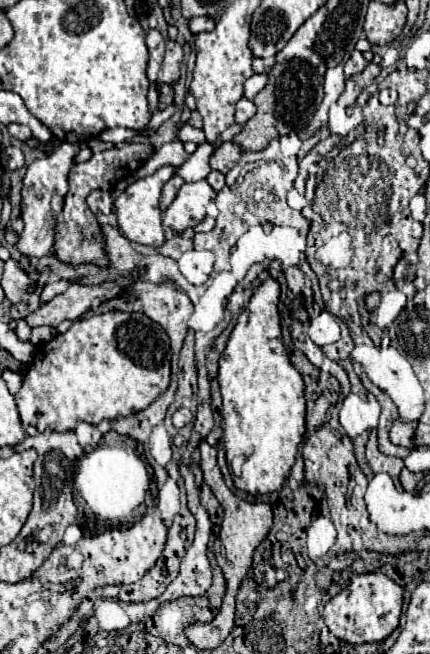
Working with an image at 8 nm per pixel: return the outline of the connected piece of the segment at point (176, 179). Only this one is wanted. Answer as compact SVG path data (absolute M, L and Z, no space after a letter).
M172 176L172 178L164 184L164 188L162 188L162 200L160 200L160 208L162 208L162 210L166 210L166 208L170 206L170 202L176 198L176 192L180 190L182 184L184 184L184 180L182 180L180 176Z

